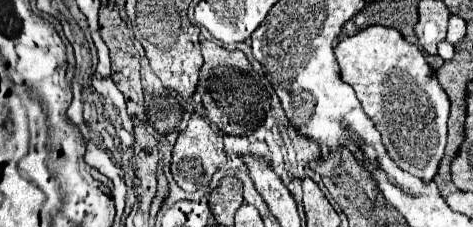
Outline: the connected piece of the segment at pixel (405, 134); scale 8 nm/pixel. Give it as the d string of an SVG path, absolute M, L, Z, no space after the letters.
M369 26L355 36L343 38L335 46L335 56L339 64L339 76L343 82L351 84L365 114L375 122L383 138L383 146L389 158L405 172L421 178L423 182L431 182L437 174L439 162L445 152L447 142L447 118L449 118L449 98L441 90L435 70L423 58L423 52L409 44L397 30L385 26Z

